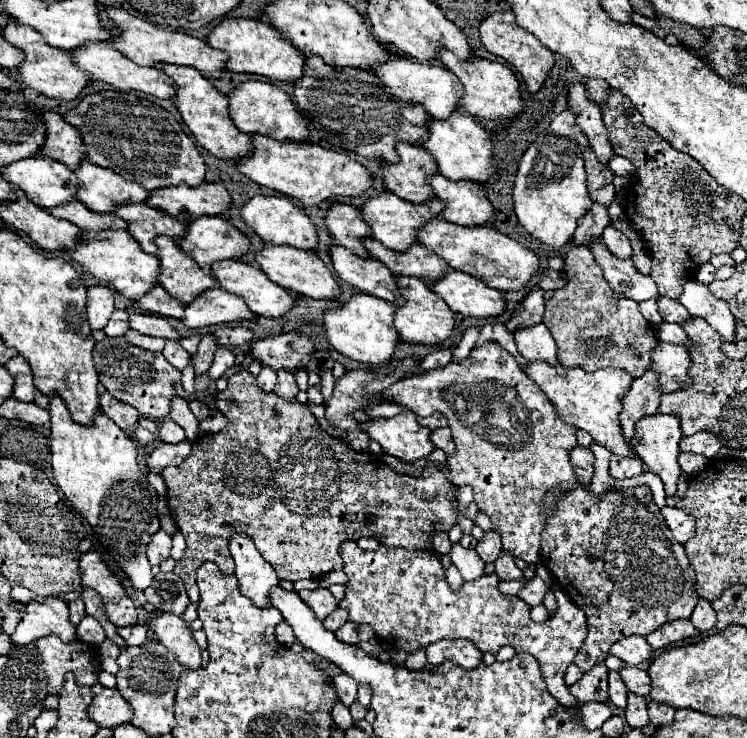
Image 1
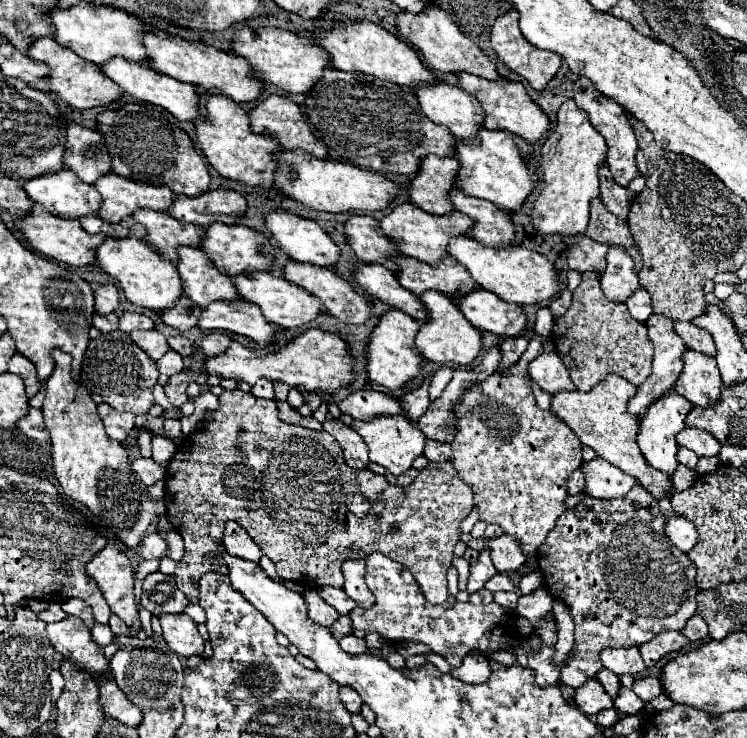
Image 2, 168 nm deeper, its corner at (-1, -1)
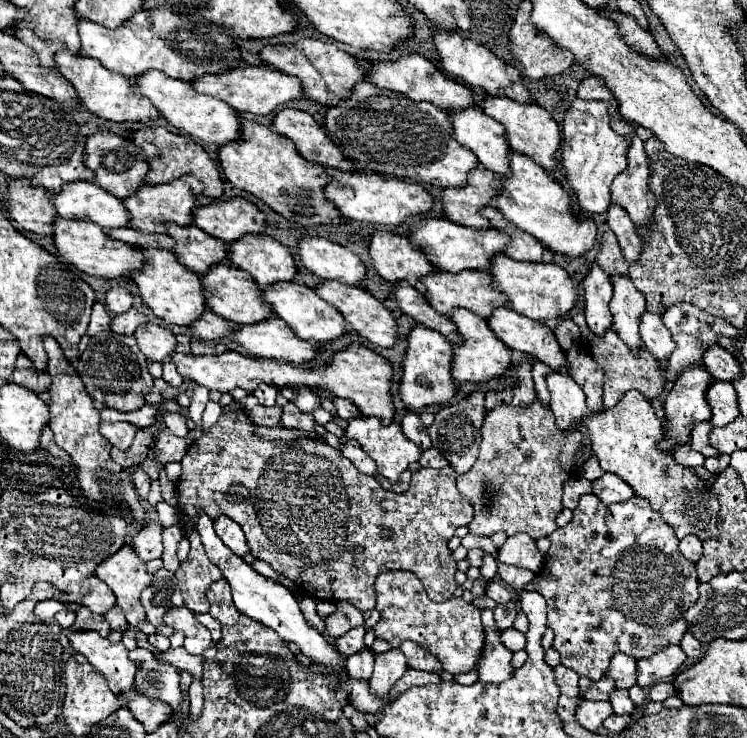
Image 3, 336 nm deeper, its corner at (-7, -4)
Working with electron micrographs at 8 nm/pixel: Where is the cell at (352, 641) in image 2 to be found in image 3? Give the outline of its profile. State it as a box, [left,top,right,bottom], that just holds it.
[346,648,374,680]

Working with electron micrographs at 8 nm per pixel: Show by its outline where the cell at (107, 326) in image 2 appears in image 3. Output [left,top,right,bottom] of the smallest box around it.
[86,302,110,336]

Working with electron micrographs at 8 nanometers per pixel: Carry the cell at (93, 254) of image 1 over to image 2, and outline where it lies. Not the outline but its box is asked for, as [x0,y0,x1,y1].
[98,239,182,313]

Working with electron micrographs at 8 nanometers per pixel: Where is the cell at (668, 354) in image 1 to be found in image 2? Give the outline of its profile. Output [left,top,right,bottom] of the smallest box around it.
[674,351,722,407]

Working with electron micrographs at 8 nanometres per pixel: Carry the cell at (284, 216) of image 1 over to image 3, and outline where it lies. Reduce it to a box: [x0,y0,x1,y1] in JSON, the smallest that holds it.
[298,236,366,286]

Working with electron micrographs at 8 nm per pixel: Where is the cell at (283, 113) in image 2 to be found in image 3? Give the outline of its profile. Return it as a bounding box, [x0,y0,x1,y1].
[272,108,354,170]

